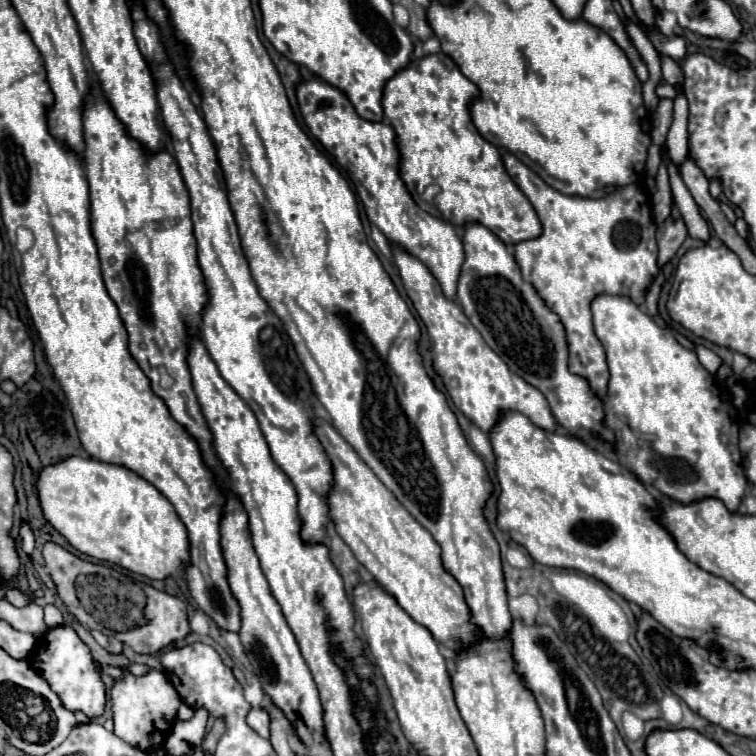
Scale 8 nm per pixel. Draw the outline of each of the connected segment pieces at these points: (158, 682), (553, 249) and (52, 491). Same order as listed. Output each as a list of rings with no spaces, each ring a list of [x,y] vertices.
[[[150,670],[150,674],[136,678],[124,674],[122,682],[116,682],[112,688],[112,712],[114,712],[114,734],[138,750],[148,750],[160,746],[172,730],[172,720],[176,710],[182,704],[172,682],[160,670]]]
[[[504,154],[504,166],[532,202],[544,228],[540,238],[514,246],[522,278],[536,288],[538,296],[560,318],[566,328],[568,348],[584,366],[584,378],[588,380],[592,392],[598,398],[604,398],[610,374],[604,348],[592,328],[590,304],[600,294],[628,296],[636,306],[644,304],[646,292],[660,272],[654,236],[656,224],[652,220],[650,198],[638,184],[618,188],[598,200],[566,196],[548,186],[536,172],[518,162],[512,154]]]
[[[70,456],[58,464],[44,466],[42,472],[38,474],[36,488],[44,518],[76,550],[98,560],[108,560],[112,564],[118,564],[122,568],[128,568],[154,580],[162,580],[172,572],[186,568],[190,554],[188,554],[188,534],[186,528],[182,526],[182,520],[178,518],[174,506],[150,482],[146,482],[132,470],[118,464],[100,462],[94,458]]]

